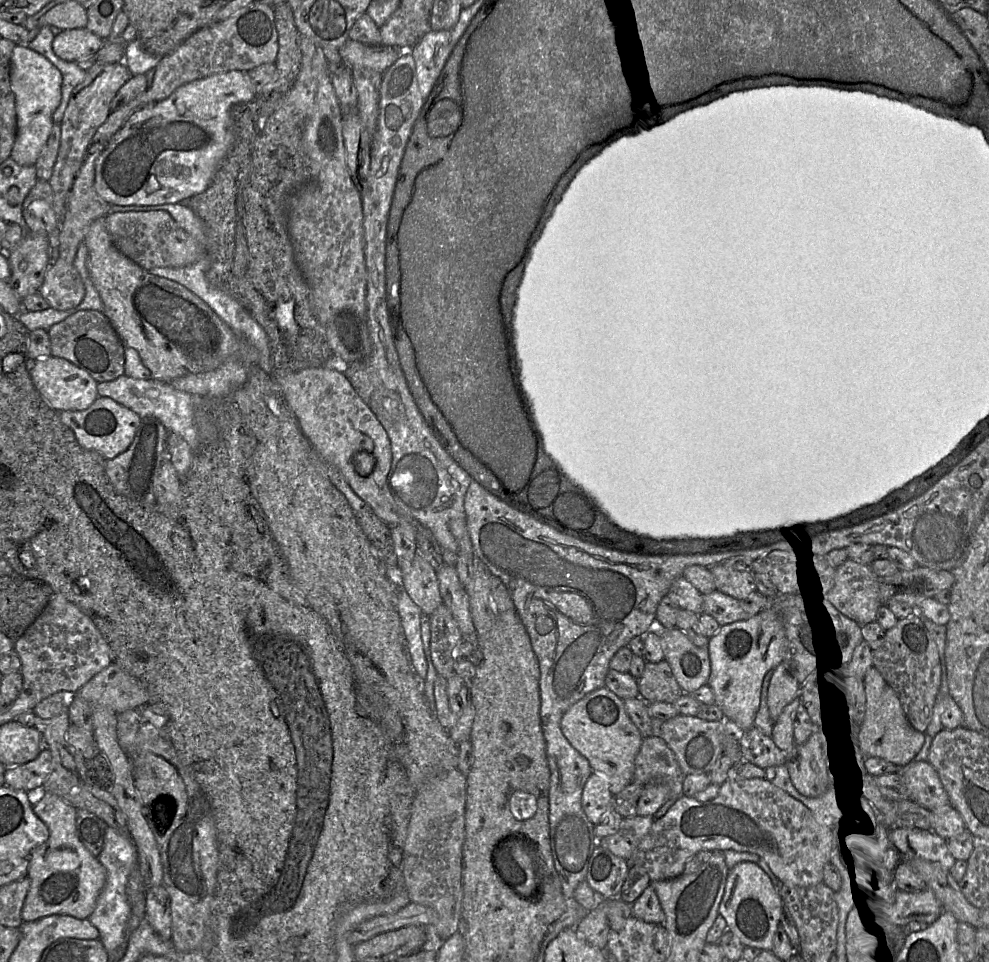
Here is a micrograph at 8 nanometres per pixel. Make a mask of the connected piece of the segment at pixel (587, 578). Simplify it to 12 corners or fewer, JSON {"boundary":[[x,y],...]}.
{"boundary":[[472,480],[473,551],[537,658],[549,834],[566,901],[598,840],[564,714],[656,627],[697,557],[563,535]]}

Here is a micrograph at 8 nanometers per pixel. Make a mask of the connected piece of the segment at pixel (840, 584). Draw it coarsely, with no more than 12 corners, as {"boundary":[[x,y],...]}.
{"boundary":[[847,560],[837,570],[837,595],[862,625],[883,605],[869,565]]}

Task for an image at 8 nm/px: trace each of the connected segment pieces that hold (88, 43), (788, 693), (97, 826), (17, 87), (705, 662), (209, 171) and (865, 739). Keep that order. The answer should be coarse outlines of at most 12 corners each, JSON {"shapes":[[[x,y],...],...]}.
{"shapes":[[[85,28],[63,30],[52,49],[65,61],[93,57],[104,40]],[[783,664],[772,670],[767,692],[770,718],[799,698],[799,683]],[[77,809],[76,830],[84,847],[101,853],[107,823]],[[16,45],[10,157],[35,165],[53,128],[62,74]],[[661,630],[664,660],[684,694],[708,685],[707,648]],[[248,72],[185,84],[100,150],[97,194],[189,201],[233,146]],[[872,665],[857,737],[869,753],[905,766],[924,734]]]}

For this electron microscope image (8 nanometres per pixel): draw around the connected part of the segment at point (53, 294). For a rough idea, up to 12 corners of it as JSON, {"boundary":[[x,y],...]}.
{"boundary":[[73,263],[50,264],[39,293],[52,309],[83,301],[85,286]]}

